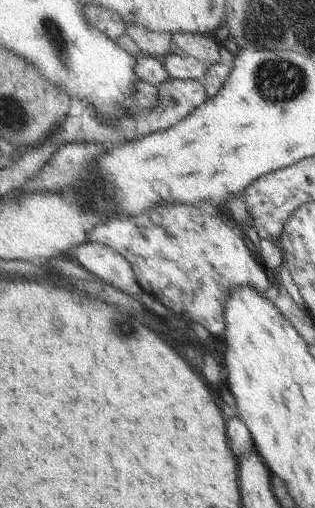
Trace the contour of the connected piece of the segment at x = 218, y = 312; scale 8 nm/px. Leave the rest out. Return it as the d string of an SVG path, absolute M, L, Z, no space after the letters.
M171 204L159 208L159 212L151 212L151 216L137 216L137 218L111 218L107 224L101 224L95 230L91 240L117 250L129 260L145 292L161 304L177 310L181 316L189 316L187 321L199 323L209 334L225 336L225 302L233 288L239 286L253 286L259 292L267 294L271 288L269 272L265 274L265 267L259 262L254 249L247 244L233 228L223 222L217 214L217 208L183 208L181 204Z

